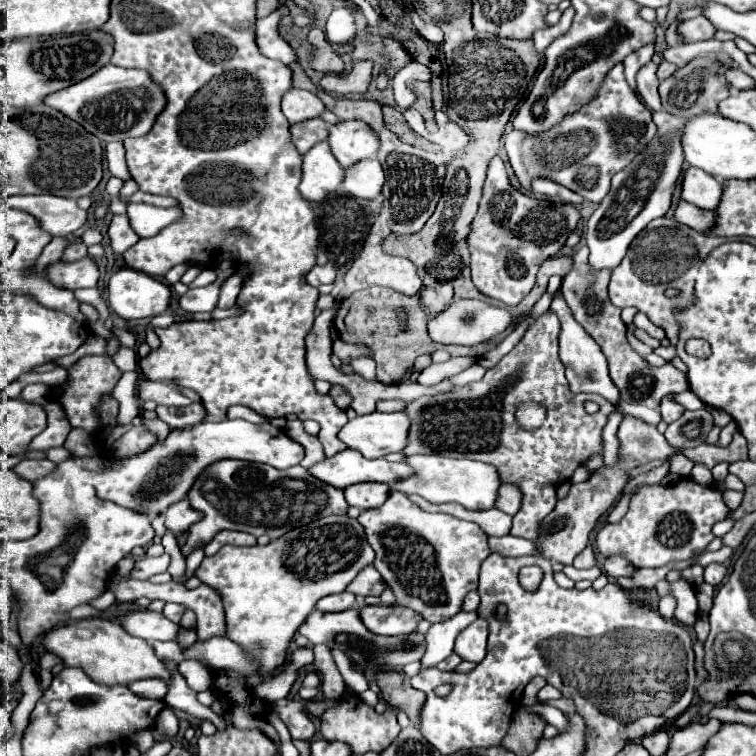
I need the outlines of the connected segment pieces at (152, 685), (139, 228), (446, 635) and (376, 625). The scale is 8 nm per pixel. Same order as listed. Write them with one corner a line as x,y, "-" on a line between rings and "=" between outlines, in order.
157,677
135,681
129,687
133,693
139,693
141,697
149,697
149,699
165,699
165,695
167,695
167,683
=
128,203
127,215
132,229
139,237
153,237
163,227
167,227
169,221
173,221
171,209
151,207
147,204
=
459,611
455,617
435,623
431,625
431,629
425,633
427,639
427,653
423,655
423,669
437,665
439,661
447,659
453,653
453,645
455,645
455,637
461,633
461,629
465,629
469,623
473,623
477,619
477,611
473,613
465,613
=
373,605
373,607
363,607
359,611
363,625
375,633
375,635
403,635
411,633
417,627
417,621
421,619
417,613
405,607
385,607
385,605

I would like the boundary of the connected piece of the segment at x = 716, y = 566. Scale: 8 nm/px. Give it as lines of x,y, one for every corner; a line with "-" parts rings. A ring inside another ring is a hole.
711,563
711,565
705,567
705,583
713,585
713,587
721,585
725,575
727,575
727,567
721,565
721,563

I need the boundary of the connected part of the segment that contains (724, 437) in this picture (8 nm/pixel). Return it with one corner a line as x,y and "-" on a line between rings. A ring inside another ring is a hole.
731,421
731,423
721,429
721,435
719,435
719,441
717,441
717,445
719,445
719,447
727,447
727,445
733,441
733,435
735,435
737,431
737,423
735,421

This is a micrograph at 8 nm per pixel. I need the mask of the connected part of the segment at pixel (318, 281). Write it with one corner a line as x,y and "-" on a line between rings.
331,263
327,265
315,265
309,275
307,275
307,281
309,285
313,287
319,287
319,285
325,285
325,283
333,283
335,281
335,269

